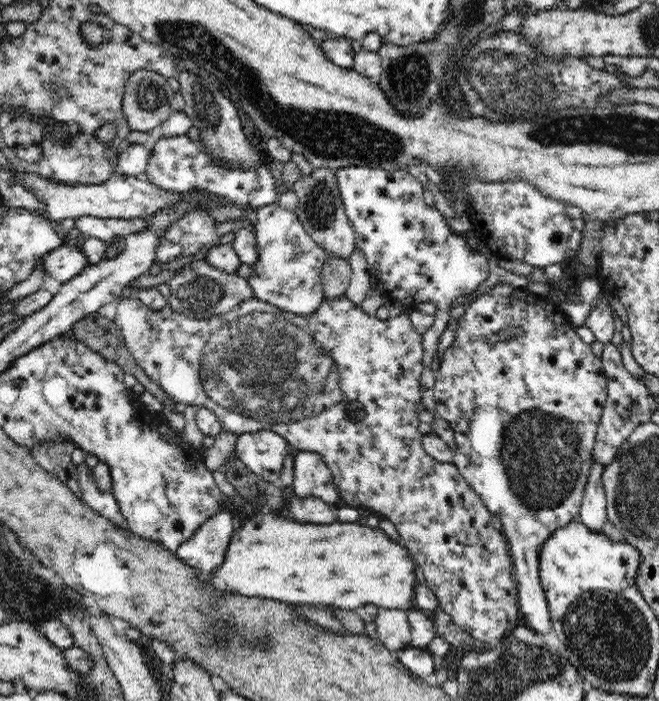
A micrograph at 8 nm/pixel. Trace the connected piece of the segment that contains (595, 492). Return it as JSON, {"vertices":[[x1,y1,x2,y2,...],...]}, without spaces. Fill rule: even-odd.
{"vertices":[[593,457,593,463,590,465,590,476,588,476,588,482,586,484,586,488,584,488,584,494,583,494,583,501,582,506,580,508,579,514,580,518,582,519,582,523,586,525,586,527,590,527,590,530,598,531,598,533,602,532,602,526,604,526,604,523,607,521,607,500,606,500,606,493,604,492,603,483,602,481,602,474,604,473,606,466,603,464,599,464,599,462,594,462]]}

